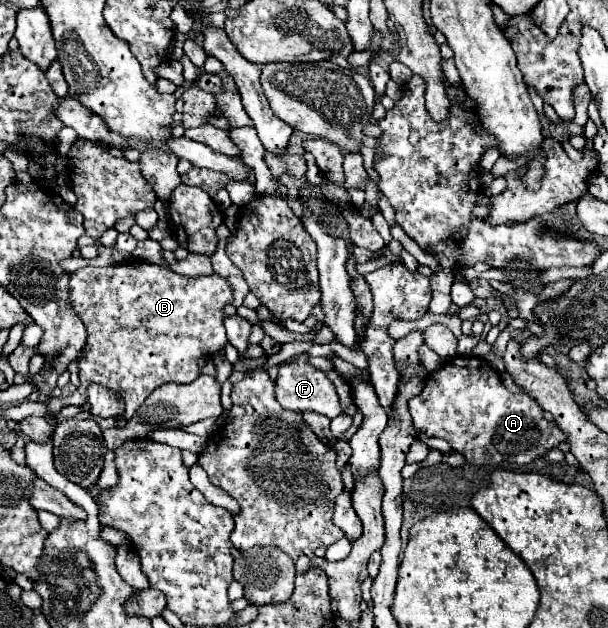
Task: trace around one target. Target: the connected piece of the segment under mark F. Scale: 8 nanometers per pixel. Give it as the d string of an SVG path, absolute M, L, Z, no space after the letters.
M303 353L295 363L283 363L279 365L279 375L277 375L277 401L291 409L291 411L315 411L315 413L321 413L329 419L337 417L343 413L341 405L339 405L339 397L337 397L337 391L333 387L333 383L325 377L323 371L315 369L313 365L307 363L307 355Z

